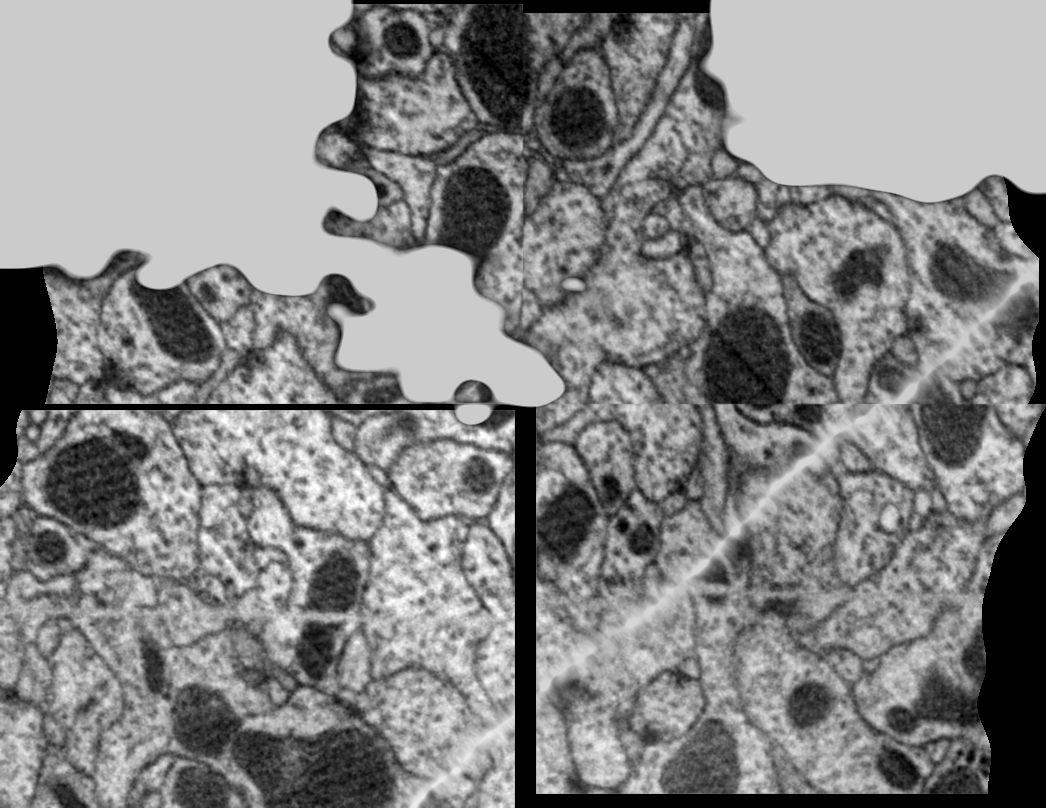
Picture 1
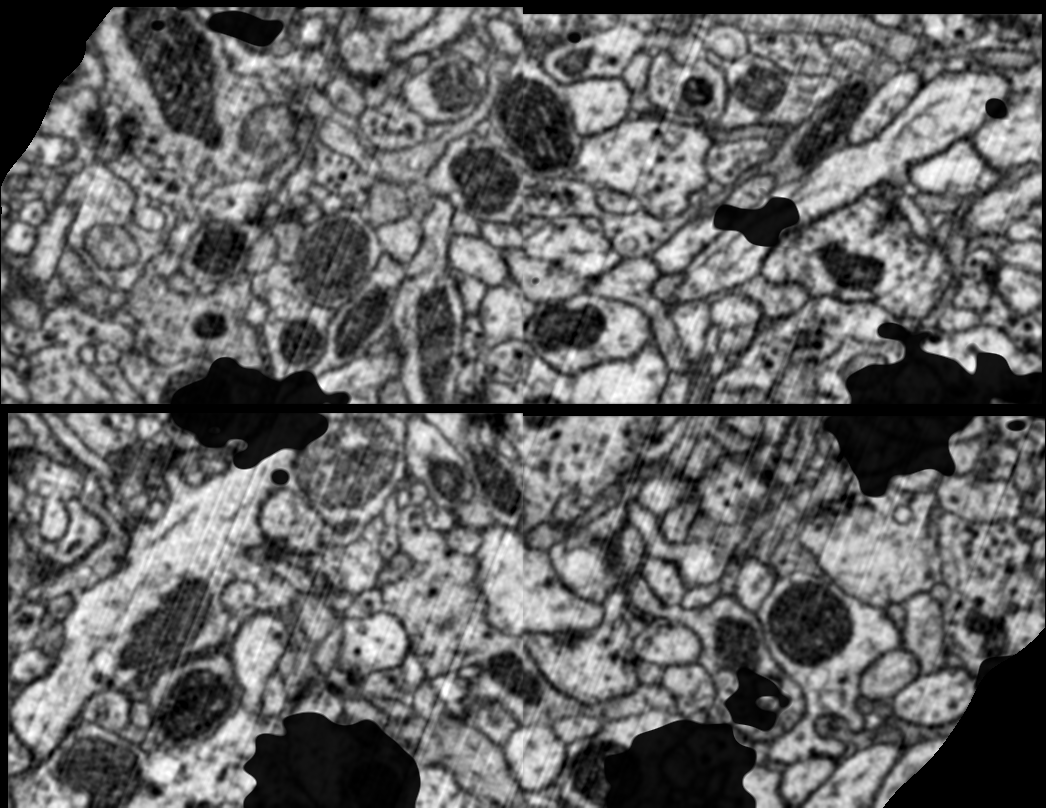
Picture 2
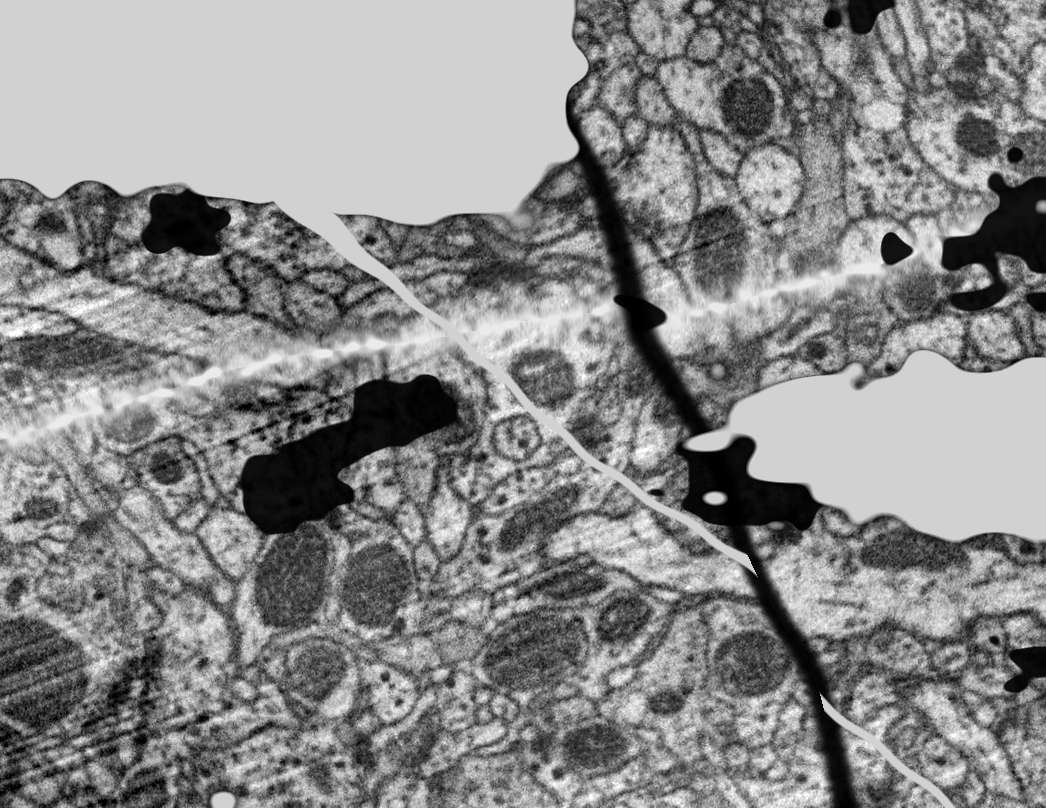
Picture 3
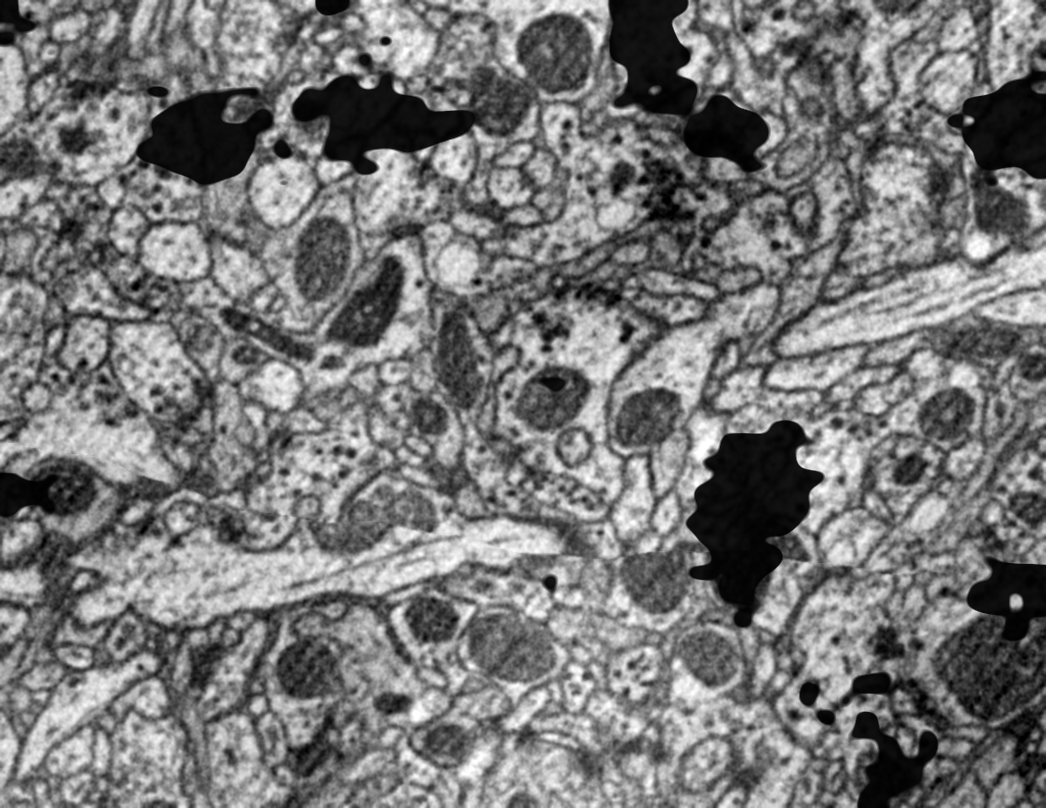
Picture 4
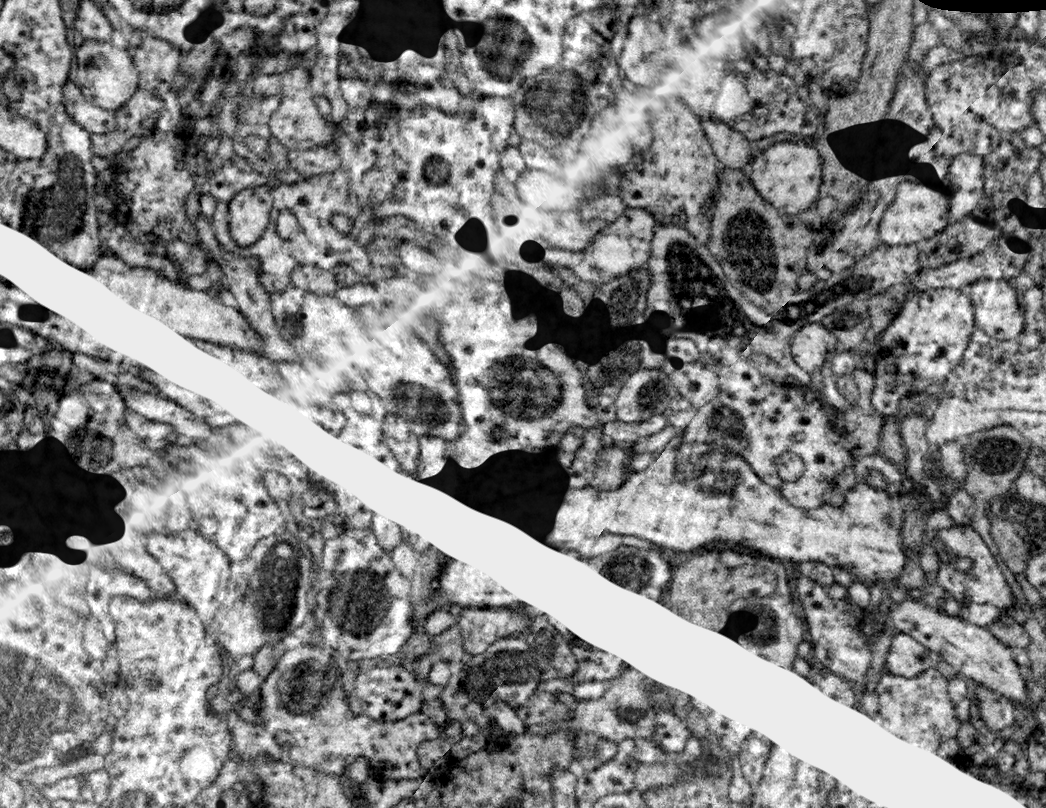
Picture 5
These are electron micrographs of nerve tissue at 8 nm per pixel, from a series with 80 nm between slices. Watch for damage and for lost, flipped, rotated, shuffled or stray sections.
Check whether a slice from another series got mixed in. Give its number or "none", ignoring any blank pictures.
1

